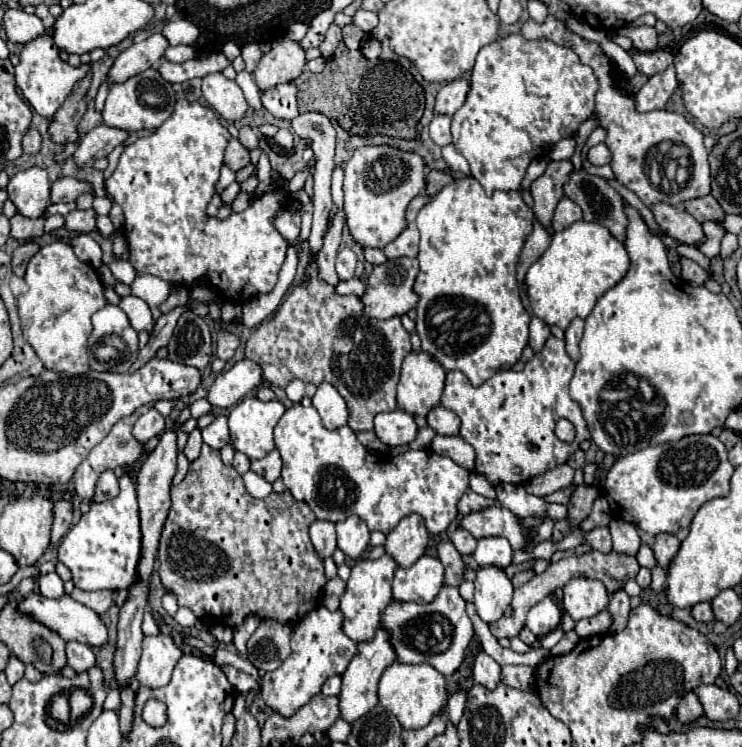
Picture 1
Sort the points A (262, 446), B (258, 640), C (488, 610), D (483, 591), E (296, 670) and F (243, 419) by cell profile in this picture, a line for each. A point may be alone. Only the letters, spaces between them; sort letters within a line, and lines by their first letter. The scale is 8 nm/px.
A F
B
C D
E

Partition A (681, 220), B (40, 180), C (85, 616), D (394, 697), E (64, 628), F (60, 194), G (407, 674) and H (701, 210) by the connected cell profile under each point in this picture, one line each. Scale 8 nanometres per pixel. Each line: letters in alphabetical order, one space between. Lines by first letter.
A
B
C E
D G
F
H

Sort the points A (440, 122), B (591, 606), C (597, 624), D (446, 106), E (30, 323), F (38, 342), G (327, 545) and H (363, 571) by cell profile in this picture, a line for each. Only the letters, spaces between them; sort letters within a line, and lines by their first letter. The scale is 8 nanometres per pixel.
A
B
C
D
E F
G
H

